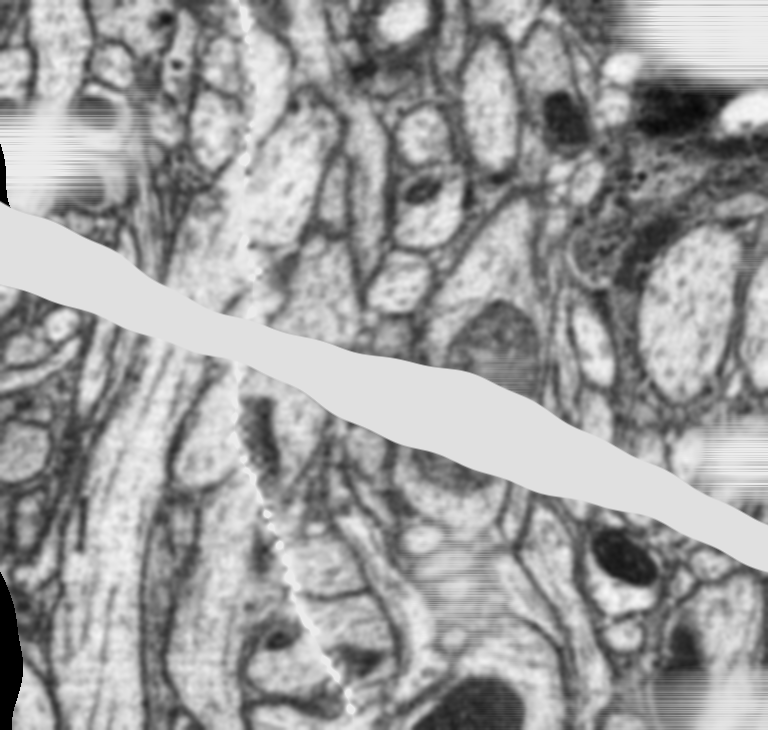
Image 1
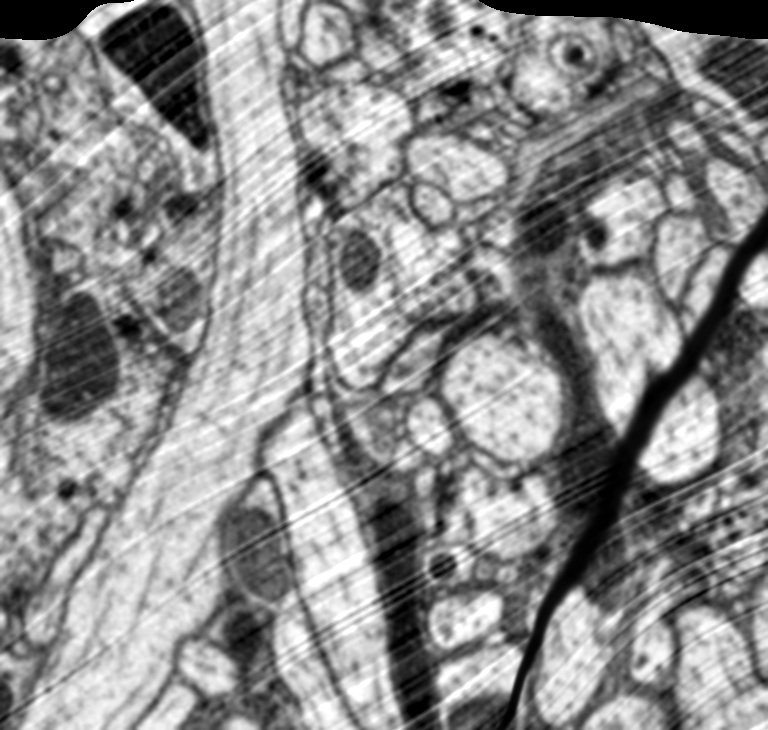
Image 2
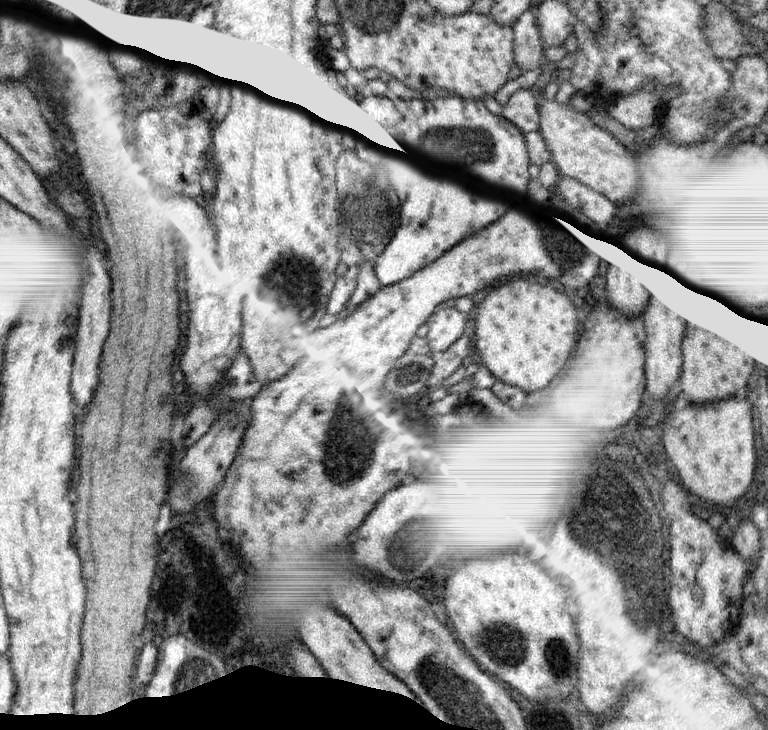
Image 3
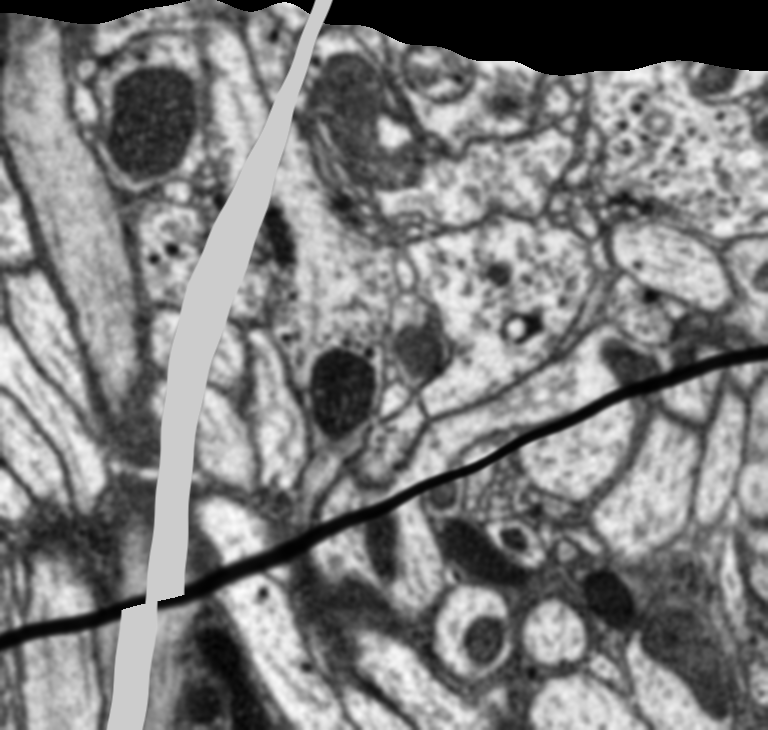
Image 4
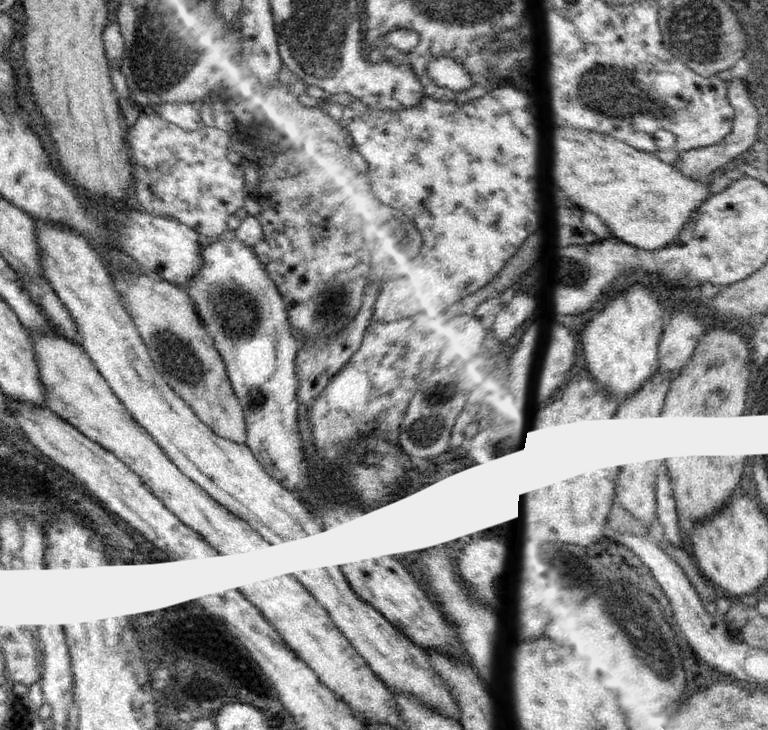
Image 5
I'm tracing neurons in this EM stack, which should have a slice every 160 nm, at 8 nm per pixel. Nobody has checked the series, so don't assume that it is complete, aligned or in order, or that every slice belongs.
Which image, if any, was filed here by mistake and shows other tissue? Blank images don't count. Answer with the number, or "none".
1

